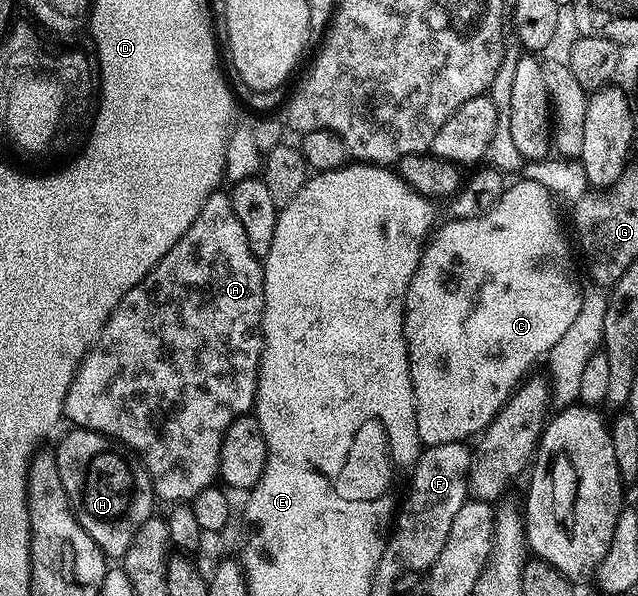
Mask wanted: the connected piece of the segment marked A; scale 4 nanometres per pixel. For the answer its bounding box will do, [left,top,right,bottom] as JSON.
[63,190,265,505]

